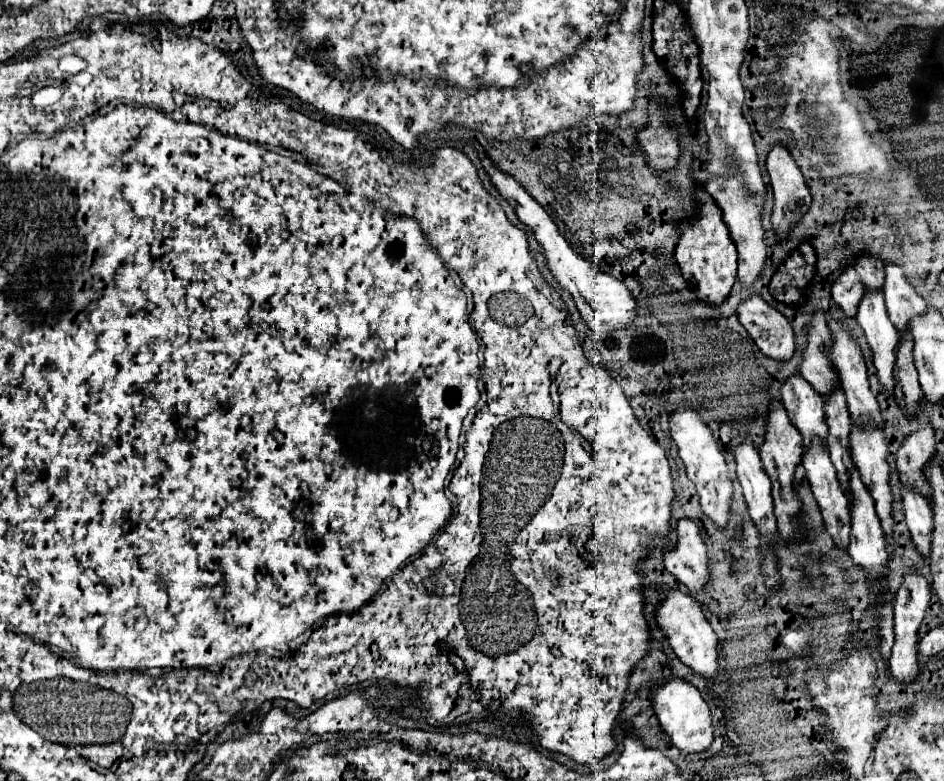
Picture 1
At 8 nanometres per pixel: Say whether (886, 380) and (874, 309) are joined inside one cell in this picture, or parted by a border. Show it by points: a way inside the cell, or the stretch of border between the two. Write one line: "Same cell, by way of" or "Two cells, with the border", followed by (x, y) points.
Same cell, by way of (884, 344)

